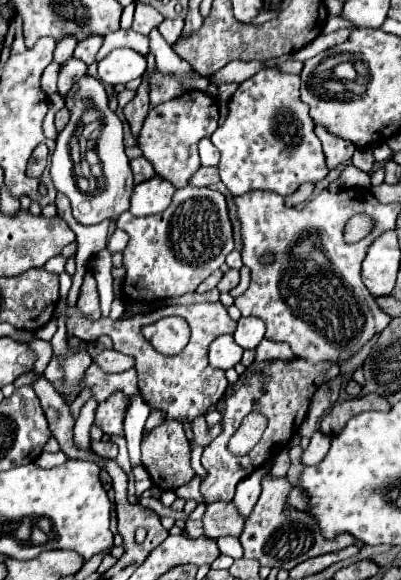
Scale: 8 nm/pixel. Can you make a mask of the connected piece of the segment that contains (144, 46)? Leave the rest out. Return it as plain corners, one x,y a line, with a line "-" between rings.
119,29
115,33
109,33
103,37
103,45
97,53
97,61
101,61
109,51
113,51
117,47
129,47
141,55
149,55
149,37
135,33
133,29
127,29
127,31

